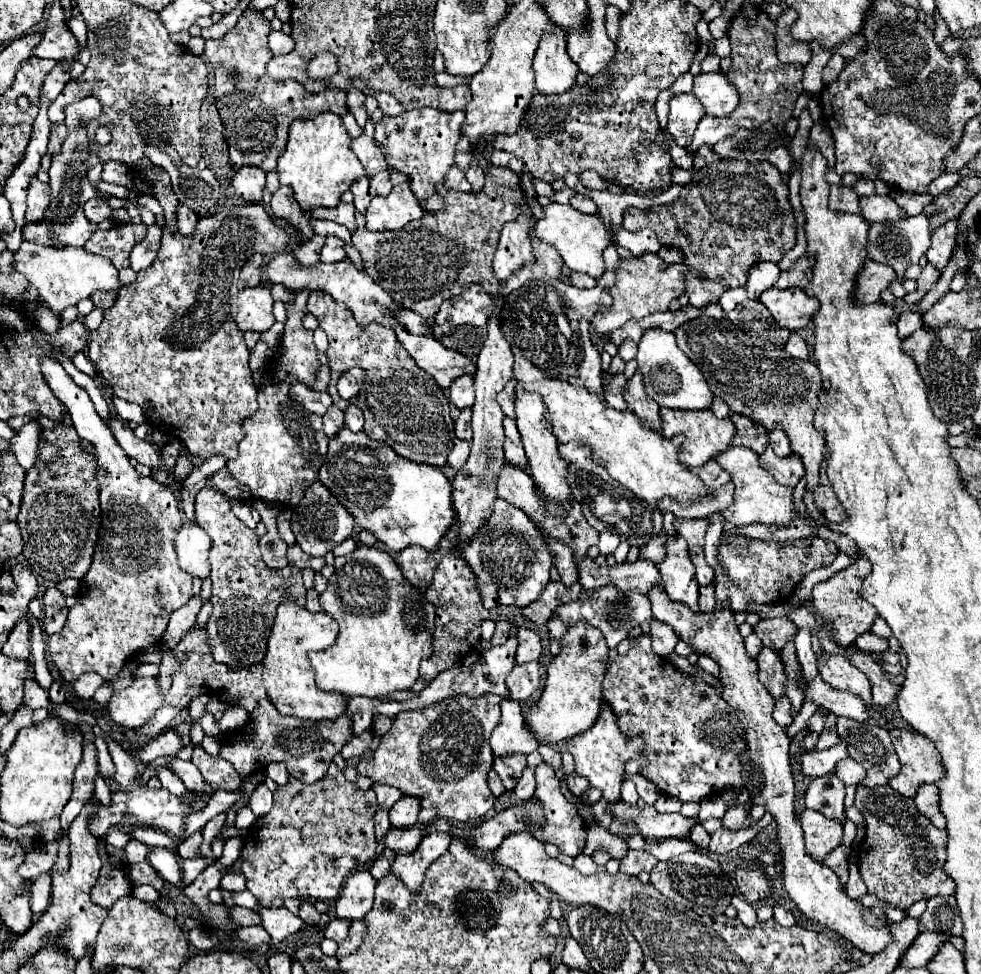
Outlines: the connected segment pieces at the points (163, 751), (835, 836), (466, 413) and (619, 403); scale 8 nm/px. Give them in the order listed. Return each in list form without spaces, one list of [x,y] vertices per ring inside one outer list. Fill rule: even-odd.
[[[166,730],[162,732],[158,738],[150,740],[146,746],[132,750],[132,756],[136,756],[140,762],[148,764],[158,756],[176,756],[180,752],[180,736],[174,730]]]
[[[804,810],[800,814],[800,822],[806,840],[806,852],[816,862],[820,862],[822,856],[826,856],[842,840],[842,826],[834,820],[826,820],[826,816],[820,812]]]
[[[464,408],[458,420],[456,420],[456,436],[460,440],[470,441],[472,439],[471,429],[472,410],[470,408]]]
[[[614,374],[614,378],[610,378],[610,382],[604,386],[604,398],[616,410],[626,410],[626,402],[622,400],[622,386],[624,384],[626,384],[624,374]]]

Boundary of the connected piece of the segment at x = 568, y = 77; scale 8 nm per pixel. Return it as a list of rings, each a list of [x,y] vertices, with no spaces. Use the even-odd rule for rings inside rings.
[[[554,24],[544,32],[534,56],[536,90],[540,94],[562,94],[574,82],[578,66],[566,52],[566,30]]]

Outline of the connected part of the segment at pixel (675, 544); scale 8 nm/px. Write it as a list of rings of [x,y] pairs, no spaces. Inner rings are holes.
[[[676,536],[668,542],[668,554],[664,562],[658,564],[658,572],[662,576],[662,584],[670,600],[682,602],[690,606],[694,612],[700,612],[698,582],[694,580],[694,566],[690,564],[686,540],[682,540],[682,536]]]

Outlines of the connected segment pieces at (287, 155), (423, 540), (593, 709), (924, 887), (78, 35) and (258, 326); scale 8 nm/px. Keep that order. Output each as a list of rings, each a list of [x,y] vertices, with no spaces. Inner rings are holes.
[[[332,112],[318,114],[310,120],[294,120],[290,126],[290,138],[284,154],[278,158],[278,178],[280,184],[290,186],[294,200],[304,212],[310,212],[320,206],[336,206],[340,194],[350,188],[350,184],[364,176],[360,160],[350,150],[352,138],[348,136],[342,118]]]
[[[342,428],[338,440],[330,440],[324,468],[320,468],[320,480],[338,496],[358,526],[372,532],[392,552],[414,544],[434,552],[454,518],[452,484],[438,468],[414,464],[386,444],[370,440],[364,432],[354,434]]]
[[[576,624],[568,628],[568,632],[560,642],[560,652],[548,664],[548,678],[544,692],[538,704],[530,708],[530,712],[526,714],[526,726],[530,728],[538,744],[556,744],[562,740],[570,740],[572,736],[586,732],[594,724],[602,708],[602,680],[606,676],[606,668],[608,668],[608,646],[602,632],[590,624]]]
[[[888,784],[874,788],[858,786],[854,806],[862,812],[866,824],[866,836],[856,852],[868,894],[904,912],[916,900],[954,894],[956,884],[944,872],[948,832],[938,830],[924,814],[920,814],[912,798],[894,792]]]
[[[77,15],[77,17],[68,20],[68,28],[70,28],[70,32],[74,34],[74,38],[78,40],[78,50],[76,50],[76,54],[72,56],[72,62],[76,62],[78,54],[86,48],[86,24],[84,24],[84,20],[80,16],[81,15]]]
[[[266,286],[244,288],[238,292],[236,324],[242,332],[266,332],[276,320],[272,314],[272,294]]]

